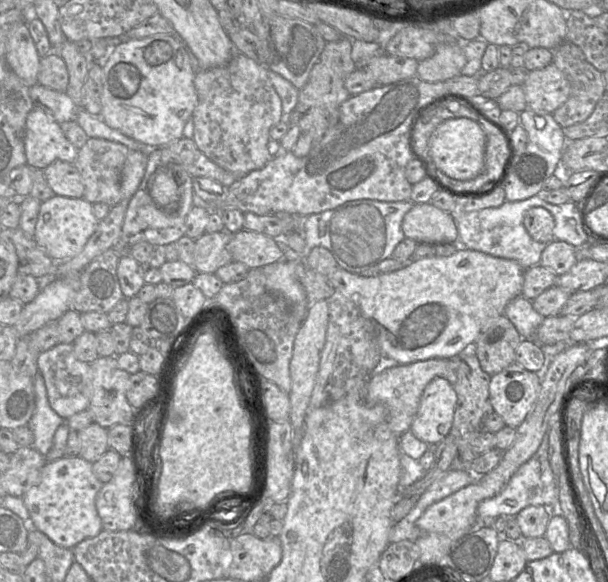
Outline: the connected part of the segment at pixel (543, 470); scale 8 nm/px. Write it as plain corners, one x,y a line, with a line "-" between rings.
546,433
536,453
511,477
496,496
482,501
477,508
477,524
485,524
501,515
516,516
528,506
543,506
553,512
558,510
558,487
548,458
548,435

